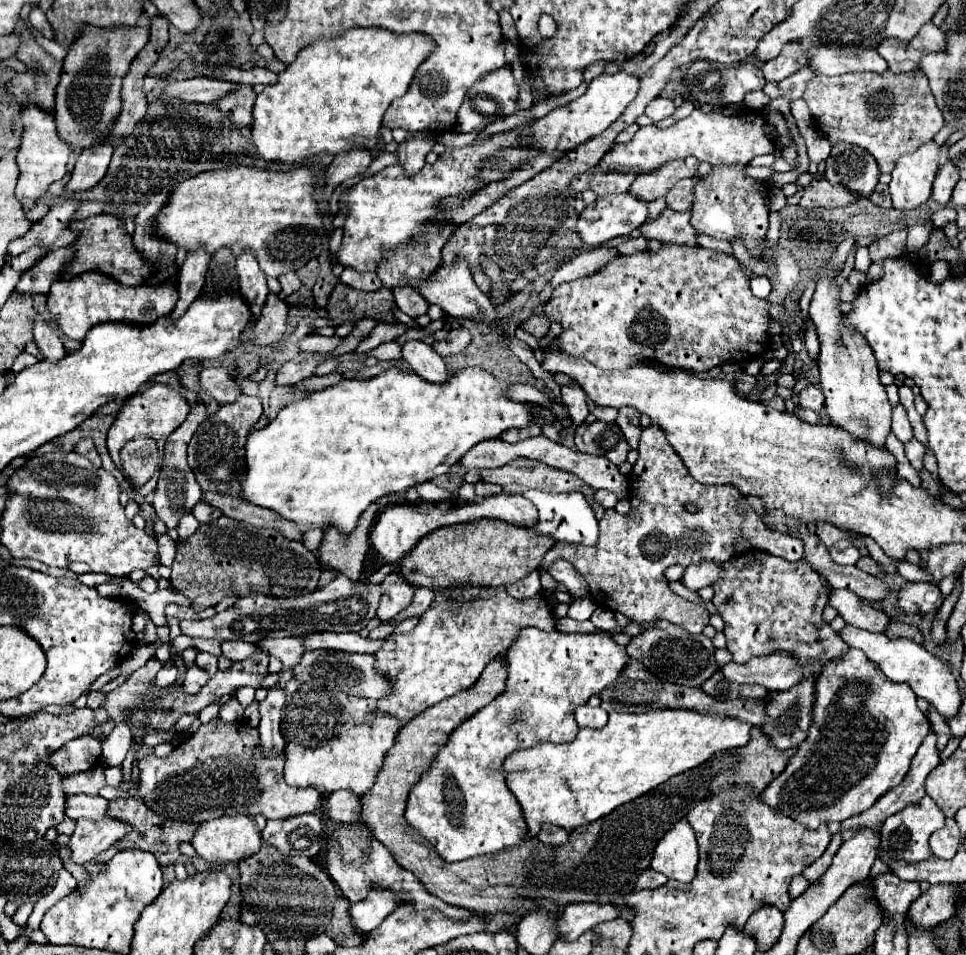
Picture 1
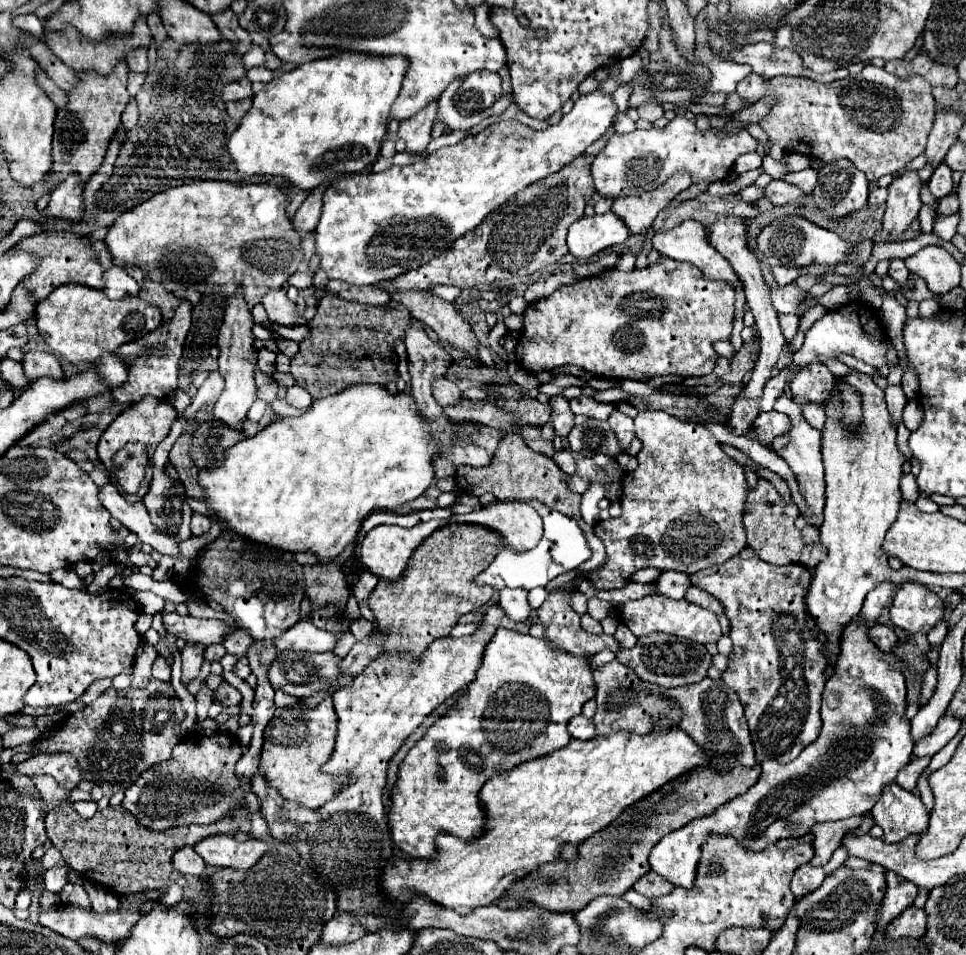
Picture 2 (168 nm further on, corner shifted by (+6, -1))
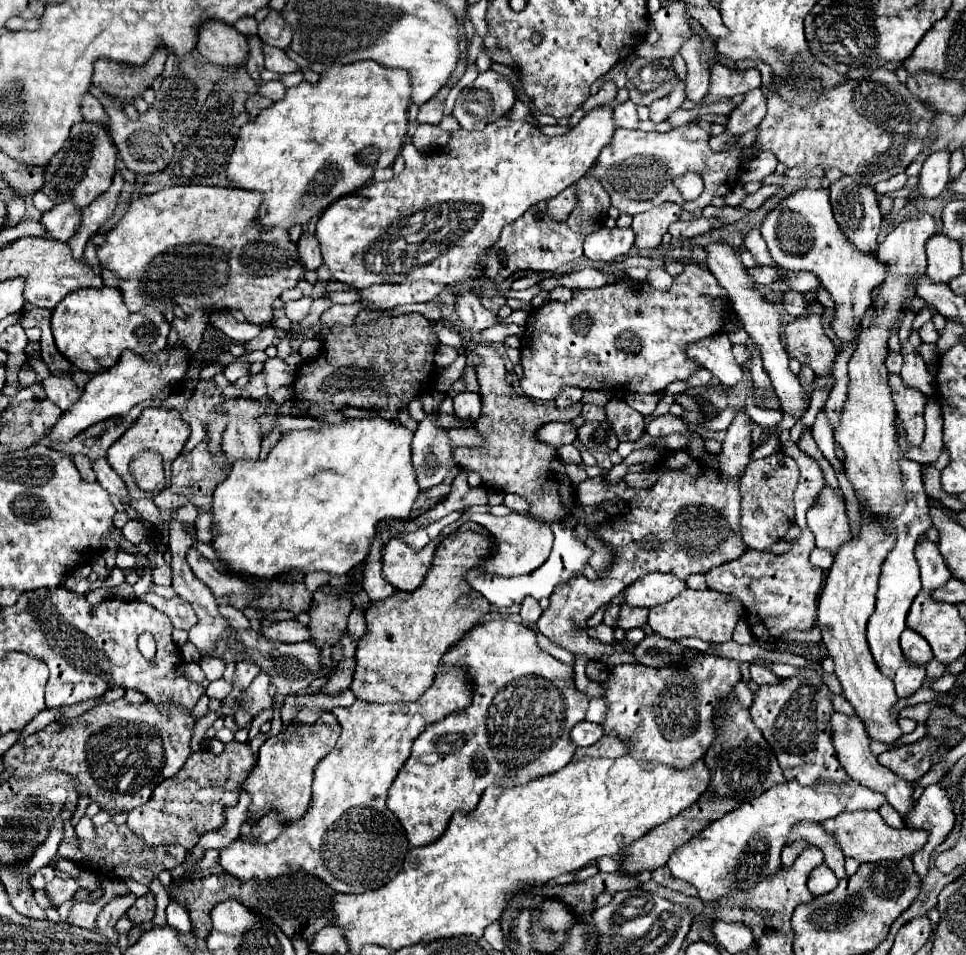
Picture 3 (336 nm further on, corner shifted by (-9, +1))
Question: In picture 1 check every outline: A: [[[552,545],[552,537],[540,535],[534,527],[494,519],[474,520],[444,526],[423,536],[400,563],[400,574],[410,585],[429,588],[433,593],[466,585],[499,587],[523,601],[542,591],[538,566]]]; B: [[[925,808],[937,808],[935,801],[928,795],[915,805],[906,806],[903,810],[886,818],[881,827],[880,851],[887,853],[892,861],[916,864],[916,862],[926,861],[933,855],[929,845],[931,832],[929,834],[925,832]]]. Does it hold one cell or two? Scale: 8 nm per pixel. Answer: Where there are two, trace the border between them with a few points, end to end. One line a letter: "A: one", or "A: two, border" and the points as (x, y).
A: two, border (537, 569), (532, 569), (524, 577), (507, 584), (503, 588)
B: one

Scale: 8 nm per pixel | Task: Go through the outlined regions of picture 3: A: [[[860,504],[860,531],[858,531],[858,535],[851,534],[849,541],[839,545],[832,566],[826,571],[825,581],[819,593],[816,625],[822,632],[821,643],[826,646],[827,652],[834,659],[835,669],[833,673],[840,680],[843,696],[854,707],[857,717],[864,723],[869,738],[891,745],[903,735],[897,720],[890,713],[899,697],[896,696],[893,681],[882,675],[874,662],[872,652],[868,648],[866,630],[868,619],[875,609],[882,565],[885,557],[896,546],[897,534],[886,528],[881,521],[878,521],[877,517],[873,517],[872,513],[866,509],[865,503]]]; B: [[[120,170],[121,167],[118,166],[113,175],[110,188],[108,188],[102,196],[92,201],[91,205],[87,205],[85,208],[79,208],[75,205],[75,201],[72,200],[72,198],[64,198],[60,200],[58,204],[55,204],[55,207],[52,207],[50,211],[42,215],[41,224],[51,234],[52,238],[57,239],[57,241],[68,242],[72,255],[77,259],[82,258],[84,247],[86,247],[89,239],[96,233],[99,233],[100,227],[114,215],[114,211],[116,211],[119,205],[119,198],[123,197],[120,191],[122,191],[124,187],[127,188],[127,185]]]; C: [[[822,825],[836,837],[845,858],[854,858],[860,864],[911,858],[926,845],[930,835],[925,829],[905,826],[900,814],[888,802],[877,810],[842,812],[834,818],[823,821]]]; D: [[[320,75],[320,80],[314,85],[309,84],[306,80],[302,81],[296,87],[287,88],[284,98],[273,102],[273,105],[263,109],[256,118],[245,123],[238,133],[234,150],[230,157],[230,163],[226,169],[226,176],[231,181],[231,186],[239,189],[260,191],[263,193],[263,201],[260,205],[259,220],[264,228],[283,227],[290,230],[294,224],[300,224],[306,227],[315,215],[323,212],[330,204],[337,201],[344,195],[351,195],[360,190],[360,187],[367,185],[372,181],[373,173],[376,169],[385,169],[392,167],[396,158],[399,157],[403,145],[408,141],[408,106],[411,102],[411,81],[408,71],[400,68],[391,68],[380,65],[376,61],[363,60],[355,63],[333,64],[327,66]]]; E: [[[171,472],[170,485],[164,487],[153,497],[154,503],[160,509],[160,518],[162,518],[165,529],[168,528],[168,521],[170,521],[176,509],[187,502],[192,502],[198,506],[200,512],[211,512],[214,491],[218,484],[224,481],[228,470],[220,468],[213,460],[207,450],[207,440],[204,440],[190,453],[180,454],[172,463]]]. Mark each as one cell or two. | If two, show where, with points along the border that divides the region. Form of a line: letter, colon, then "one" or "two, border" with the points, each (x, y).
A: one
B: two, border (81, 208), (81, 220), (78, 227), (75, 233), (66, 241)
C: two, border (876, 810), (890, 826), (894, 828), (905, 826)
D: one
E: one

